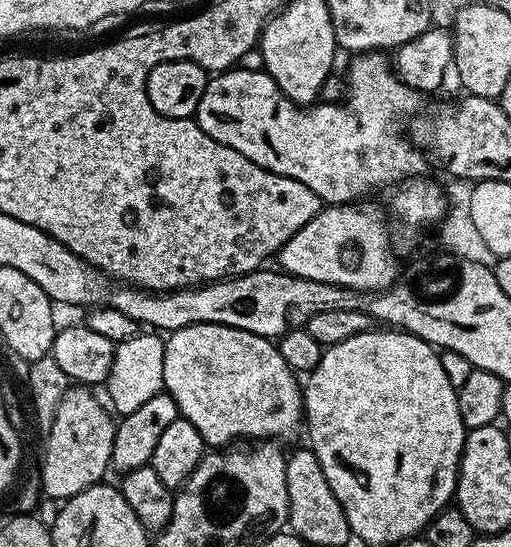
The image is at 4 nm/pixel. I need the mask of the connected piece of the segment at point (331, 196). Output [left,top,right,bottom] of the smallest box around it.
[196,52,427,206]

